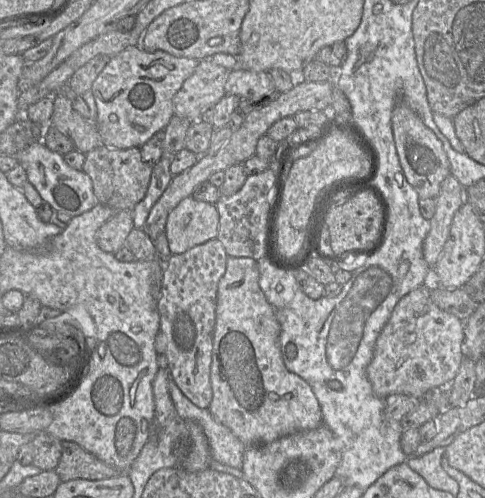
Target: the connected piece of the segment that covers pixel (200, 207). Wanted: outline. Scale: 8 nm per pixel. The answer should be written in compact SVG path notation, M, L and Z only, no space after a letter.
M188 196L169 213L165 233L171 254L217 238L219 213L215 204Z

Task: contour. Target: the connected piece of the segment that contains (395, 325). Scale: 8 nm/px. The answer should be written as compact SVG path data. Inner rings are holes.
M435 282L423 284L406 294L394 307L389 320L380 332L366 373L374 394L386 399L391 394L423 397L431 389L445 389L454 380L465 356L465 324L462 320L441 310L431 299Z

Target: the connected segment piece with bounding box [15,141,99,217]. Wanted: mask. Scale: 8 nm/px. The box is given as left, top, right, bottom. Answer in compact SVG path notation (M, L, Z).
M42 141L29 145L15 157L25 169L27 180L53 209L74 217L91 210L99 203L93 192L91 178L84 171L71 168L63 155L51 151Z

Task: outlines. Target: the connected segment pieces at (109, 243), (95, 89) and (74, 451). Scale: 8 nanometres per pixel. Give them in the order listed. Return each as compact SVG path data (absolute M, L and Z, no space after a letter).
M130 210L117 211L96 232L96 242L105 252L114 254L123 246L134 228L133 214Z
M128 46L111 57L91 87L101 143L109 148L140 148L158 131L163 131L174 115L175 94L198 63L195 58L176 57L163 50L148 52L138 46Z
M62 441L62 454L55 472L62 482L75 479L103 480L120 474L72 441Z

